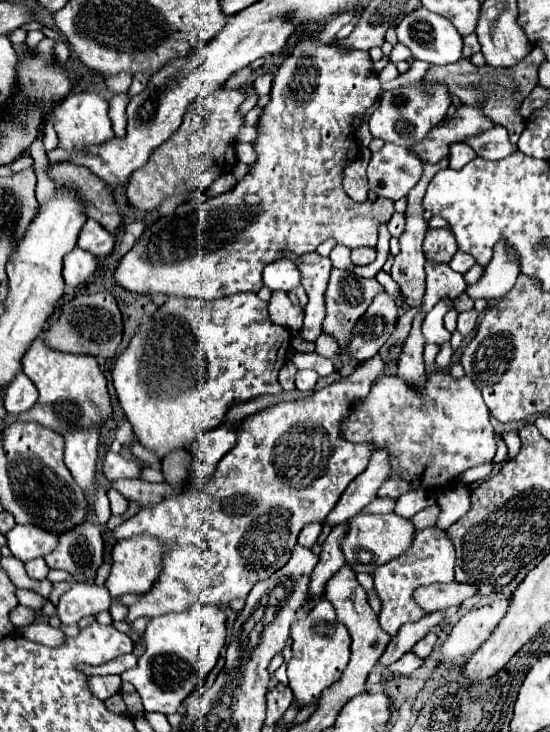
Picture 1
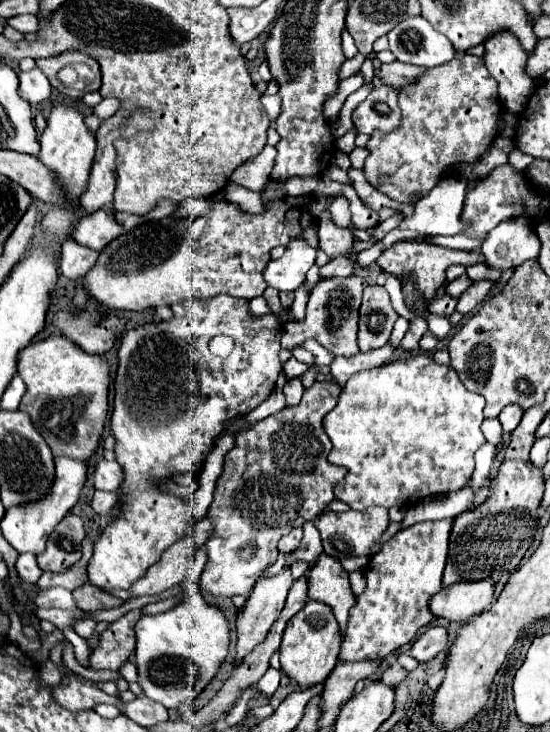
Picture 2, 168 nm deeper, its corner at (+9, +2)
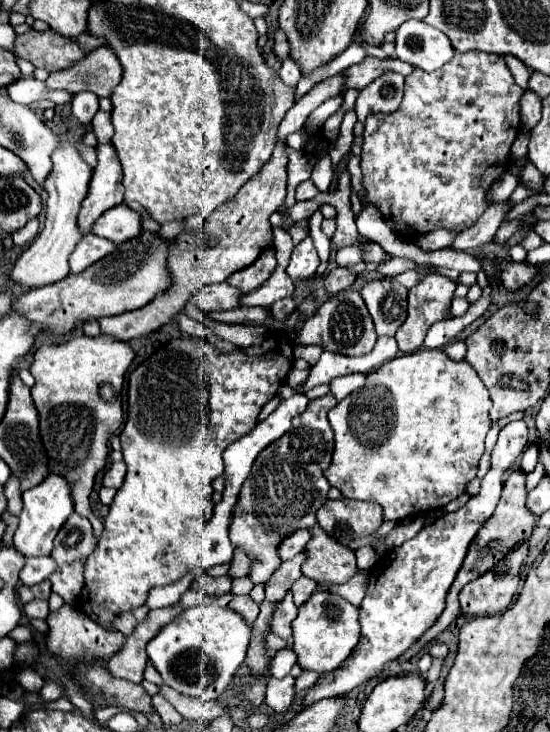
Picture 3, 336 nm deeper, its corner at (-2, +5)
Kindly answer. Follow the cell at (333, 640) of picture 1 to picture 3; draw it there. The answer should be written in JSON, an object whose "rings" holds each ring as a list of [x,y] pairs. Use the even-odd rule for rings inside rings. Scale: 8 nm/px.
{"rings":[[[317,590],[303,606],[299,606],[299,616],[293,622],[293,650],[297,654],[297,664],[303,670],[313,670],[317,674],[335,670],[355,650],[357,642],[359,608],[339,594]]]}

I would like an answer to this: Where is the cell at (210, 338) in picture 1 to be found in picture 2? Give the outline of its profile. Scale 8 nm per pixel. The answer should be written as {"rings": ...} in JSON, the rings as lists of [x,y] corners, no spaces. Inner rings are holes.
{"rings":[[[218,295],[214,299],[196,299],[196,301],[182,301],[182,303],[174,303],[172,305],[172,313],[174,317],[168,321],[158,321],[158,323],[146,323],[146,325],[138,325],[136,329],[130,329],[124,333],[122,341],[120,341],[120,349],[118,349],[118,371],[114,377],[114,411],[112,411],[112,419],[110,419],[110,429],[114,433],[116,439],[116,461],[122,465],[124,469],[124,485],[120,489],[122,493],[122,509],[120,515],[102,531],[102,535],[98,537],[98,541],[94,543],[94,555],[88,563],[88,579],[92,585],[102,587],[102,589],[130,589],[130,585],[134,581],[138,581],[148,567],[152,567],[162,553],[176,541],[180,541],[180,537],[184,535],[184,523],[188,519],[188,501],[182,497],[172,497],[166,493],[160,493],[156,489],[154,483],[158,483],[160,479],[172,477],[176,473],[198,473],[200,463],[204,461],[206,453],[210,451],[214,439],[218,437],[218,433],[222,431],[224,421],[242,415],[242,413],[250,413],[252,409],[256,409],[272,391],[274,391],[274,383],[278,373],[282,371],[282,363],[278,359],[278,351],[280,351],[280,337],[282,337],[282,323],[278,321],[276,315],[266,315],[266,317],[248,317],[248,303],[244,299],[236,299],[236,297],[228,297],[228,295]]]}

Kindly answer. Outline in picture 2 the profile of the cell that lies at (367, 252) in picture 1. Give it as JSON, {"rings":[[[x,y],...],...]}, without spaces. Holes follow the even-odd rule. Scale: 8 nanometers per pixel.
{"rings":[[[336,257],[336,259],[330,259],[324,267],[320,267],[320,275],[322,277],[348,277],[352,275],[354,271],[354,261],[350,257]]]}

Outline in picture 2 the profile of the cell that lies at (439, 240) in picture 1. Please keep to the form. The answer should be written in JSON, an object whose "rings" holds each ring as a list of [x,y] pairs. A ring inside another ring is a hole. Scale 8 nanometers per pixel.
{"rings":[[[398,241],[392,247],[388,247],[380,257],[378,257],[378,265],[384,271],[394,273],[396,277],[404,277],[404,297],[406,297],[406,305],[412,303],[412,293],[420,291],[424,293],[426,301],[432,301],[436,289],[442,285],[442,281],[446,279],[446,269],[450,265],[463,264],[469,266],[475,264],[476,261],[484,261],[484,257],[480,255],[480,251],[456,251],[456,249],[448,249],[448,247],[440,247],[440,245],[432,245],[432,243],[424,243],[424,241]]]}

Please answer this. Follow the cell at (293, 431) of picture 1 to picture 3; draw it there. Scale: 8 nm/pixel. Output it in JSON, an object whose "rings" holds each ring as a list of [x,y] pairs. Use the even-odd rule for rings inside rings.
{"rings":[[[327,394],[323,398],[311,400],[307,404],[307,410],[303,414],[299,414],[293,420],[291,430],[275,440],[273,444],[269,444],[255,460],[251,474],[247,476],[245,484],[241,486],[239,492],[239,502],[237,502],[237,512],[229,530],[229,538],[231,544],[235,548],[243,548],[249,556],[255,556],[255,560],[251,562],[251,574],[249,578],[254,584],[263,584],[269,580],[269,576],[275,572],[275,568],[281,564],[281,558],[277,556],[277,546],[279,542],[289,536],[295,530],[301,528],[311,528],[315,526],[315,512],[327,502],[327,492],[329,492],[329,482],[323,476],[323,470],[327,470],[331,456],[333,456],[333,430],[329,426],[327,420],[327,412],[337,404],[337,400],[333,398],[333,394]]]}

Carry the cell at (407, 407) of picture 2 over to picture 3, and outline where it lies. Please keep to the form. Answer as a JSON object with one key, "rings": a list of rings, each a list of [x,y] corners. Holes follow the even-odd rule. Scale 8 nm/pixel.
{"rings":[[[419,348],[411,354],[401,354],[389,362],[385,362],[381,368],[377,368],[375,372],[367,374],[365,386],[351,392],[345,400],[341,400],[331,412],[329,412],[329,422],[335,430],[335,450],[333,450],[333,460],[329,464],[329,468],[323,472],[323,476],[327,478],[327,482],[341,490],[341,494],[345,498],[355,498],[355,500],[367,500],[367,502],[377,502],[383,508],[383,518],[393,520],[393,522],[403,522],[407,518],[411,518],[413,514],[423,514],[429,510],[437,510],[443,508],[445,504],[449,504],[451,500],[455,500],[457,496],[461,496],[465,492],[465,484],[469,480],[473,480],[477,476],[477,466],[479,460],[485,452],[485,434],[491,428],[491,420],[489,420],[489,408],[491,408],[491,398],[489,398],[489,390],[483,386],[483,382],[477,378],[475,370],[471,366],[467,366],[467,362],[453,362],[441,348],[429,350],[429,348]]]}

